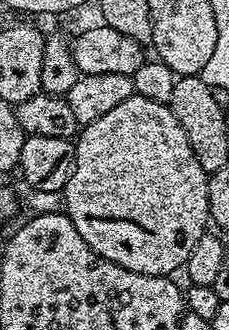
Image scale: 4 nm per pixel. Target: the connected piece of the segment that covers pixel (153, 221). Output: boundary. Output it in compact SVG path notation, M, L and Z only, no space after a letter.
M134 94L130 98L126 98L126 102L114 106L114 110L110 110L110 114L102 114L102 118L98 118L98 122L83 125L82 131L75 137L74 143L76 145L76 164L72 167L68 185L62 190L62 197L64 196L62 208L74 222L78 234L82 234L82 238L86 238L88 245L98 254L102 254L102 258L106 258L126 270L134 270L138 274L146 274L147 276L166 277L176 274L172 272L178 271L179 268L181 271L187 265L190 250L194 250L198 238L202 238L210 228L208 219L209 173L204 172L202 166L198 166L198 158L194 158L194 150L190 150L186 130L182 130L182 126L171 107L167 104L150 102L150 98L142 98Z

